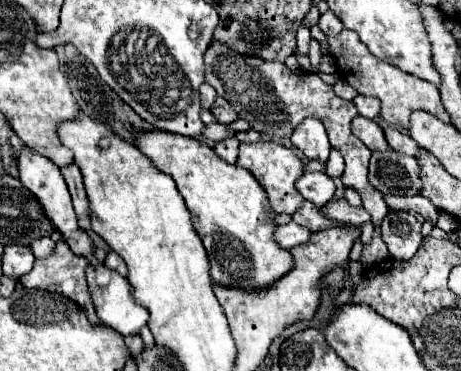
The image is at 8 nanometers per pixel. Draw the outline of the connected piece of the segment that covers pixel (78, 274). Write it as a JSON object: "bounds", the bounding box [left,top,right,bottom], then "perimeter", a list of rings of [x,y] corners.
{"bounds":[20,242,100,324],"perimeter":[[[58,242],[56,246],[56,252],[50,256],[50,258],[44,258],[44,260],[36,260],[34,262],[34,268],[32,272],[28,272],[26,276],[20,278],[20,282],[26,286],[26,288],[40,288],[40,290],[48,290],[48,292],[58,292],[58,294],[64,294],[68,296],[70,300],[74,300],[76,304],[80,304],[90,322],[92,324],[100,324],[96,312],[94,312],[94,304],[92,304],[92,298],[90,298],[90,292],[88,292],[88,286],[86,286],[86,258],[82,256],[76,256],[66,242]]]}

